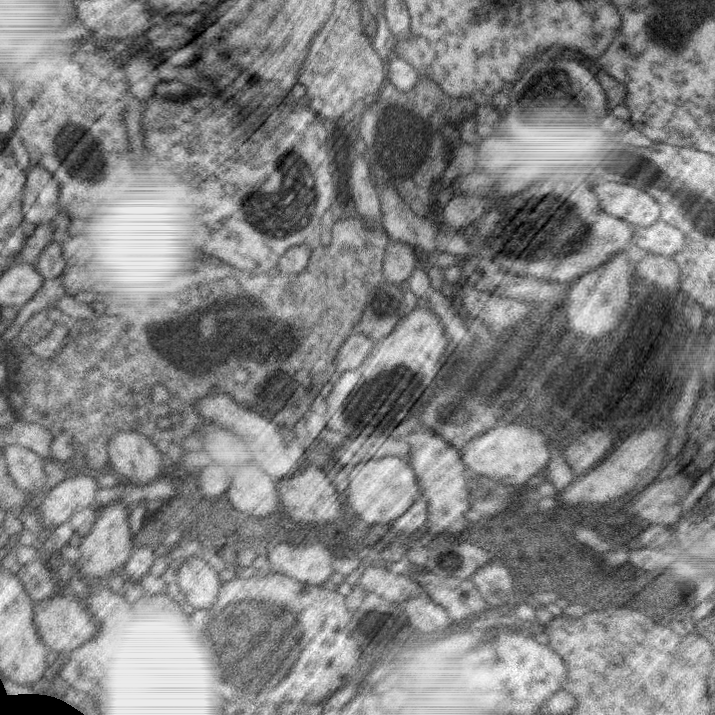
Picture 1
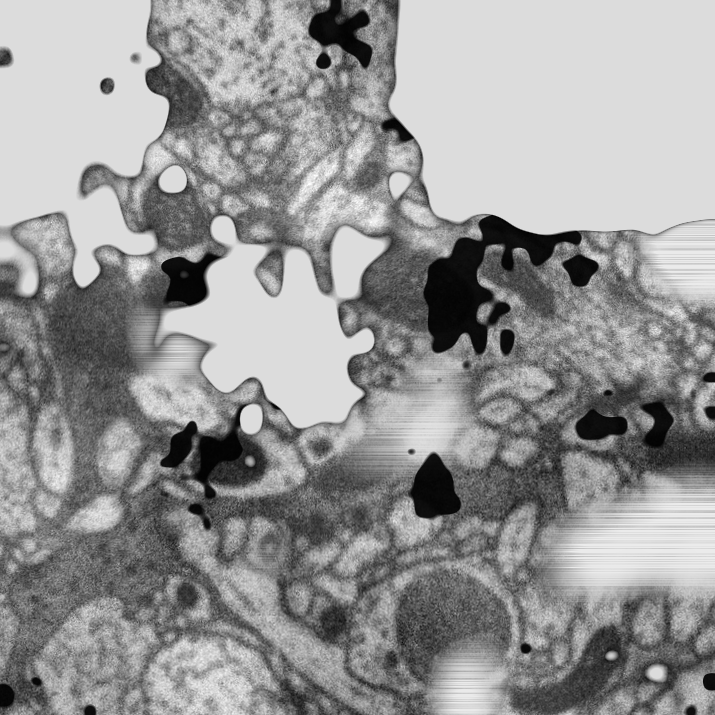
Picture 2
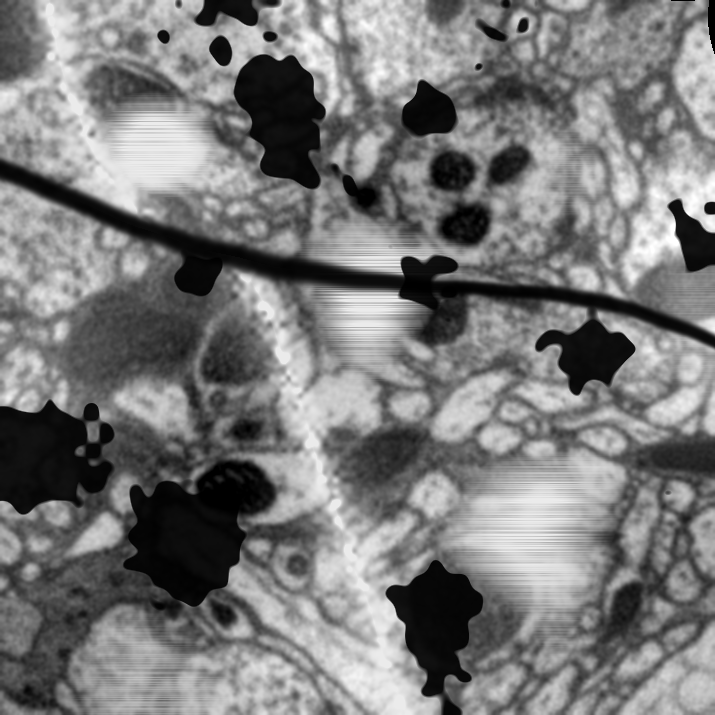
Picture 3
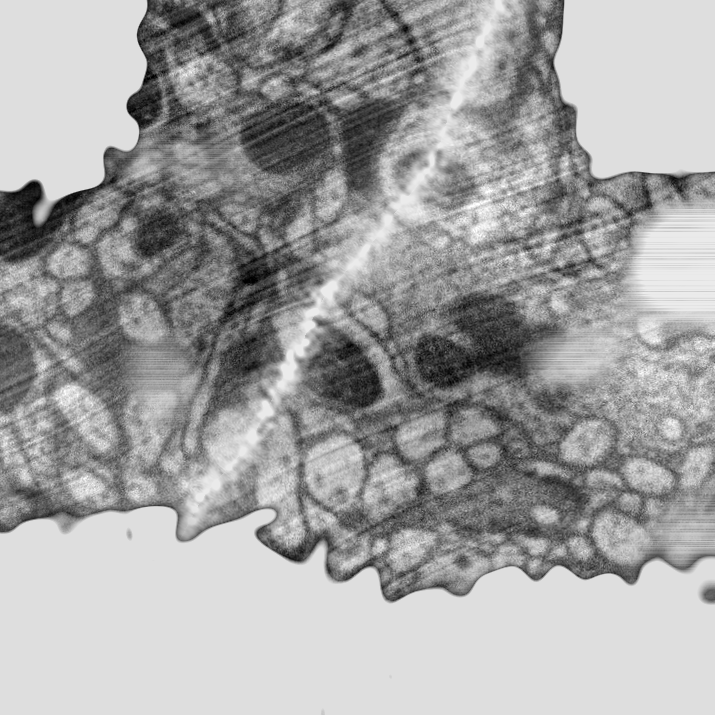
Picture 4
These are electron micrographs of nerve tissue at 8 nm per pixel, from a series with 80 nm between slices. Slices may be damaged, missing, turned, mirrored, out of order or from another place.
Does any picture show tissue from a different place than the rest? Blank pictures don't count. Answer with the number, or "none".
none

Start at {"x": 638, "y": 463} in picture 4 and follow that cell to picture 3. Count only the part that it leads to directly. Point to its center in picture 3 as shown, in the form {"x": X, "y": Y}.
{"x": 681, "y": 495}

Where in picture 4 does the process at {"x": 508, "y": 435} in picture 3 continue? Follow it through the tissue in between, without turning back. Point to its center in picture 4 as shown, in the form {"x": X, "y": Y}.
{"x": 446, "y": 475}

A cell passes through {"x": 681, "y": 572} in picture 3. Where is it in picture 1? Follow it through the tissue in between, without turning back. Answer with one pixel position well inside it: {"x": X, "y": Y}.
{"x": 59, "y": 623}

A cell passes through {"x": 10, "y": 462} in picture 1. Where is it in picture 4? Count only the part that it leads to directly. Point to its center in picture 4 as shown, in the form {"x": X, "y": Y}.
{"x": 698, "y": 462}

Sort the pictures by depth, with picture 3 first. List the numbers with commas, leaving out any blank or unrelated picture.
3, 2, 1, 4

